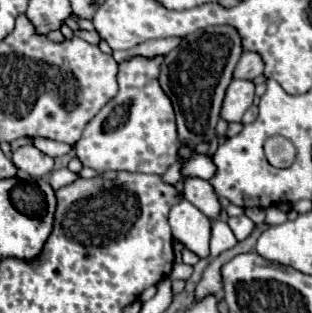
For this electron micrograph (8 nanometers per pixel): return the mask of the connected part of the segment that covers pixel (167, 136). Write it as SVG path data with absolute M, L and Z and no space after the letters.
M135 55L127 61L119 63L119 73L117 73L117 83L119 83L119 93L109 101L93 121L83 129L81 139L75 143L75 153L79 161L85 167L97 169L97 171L131 171L131 173L153 173L153 175L163 175L169 165L177 161L177 127L175 127L175 115L173 115L173 105L169 105L169 97L161 93L161 85L157 81L157 73L161 67L163 55L155 57L143 57Z

